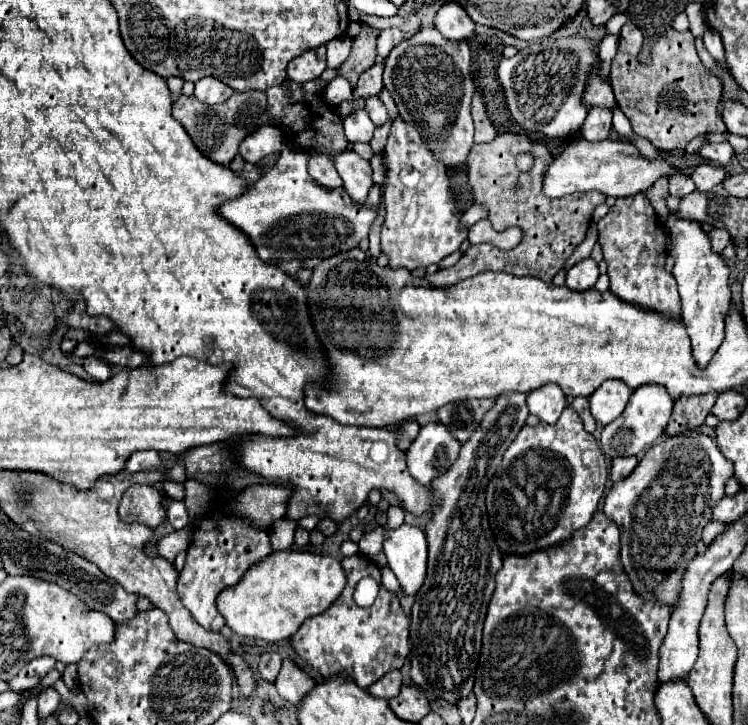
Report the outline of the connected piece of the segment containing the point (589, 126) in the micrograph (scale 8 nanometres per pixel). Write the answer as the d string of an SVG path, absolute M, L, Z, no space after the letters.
M605 106L593 108L581 126L581 136L589 142L597 142L607 138L609 132L611 132L611 112Z

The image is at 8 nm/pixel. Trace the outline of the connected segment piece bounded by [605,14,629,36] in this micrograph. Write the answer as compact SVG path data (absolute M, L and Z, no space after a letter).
M615 14L615 16L605 24L605 32L607 32L607 34L615 34L615 36L617 36L617 34L619 34L619 30L623 28L623 24L625 24L627 20L629 20L629 18L627 18L625 14Z

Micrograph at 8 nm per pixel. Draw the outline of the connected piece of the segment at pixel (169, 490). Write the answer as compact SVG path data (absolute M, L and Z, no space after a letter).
M165 478L163 480L163 492L169 496L169 498L173 498L173 500L183 500L183 496L185 496L185 488L183 488L183 484L177 484L177 482L171 482L169 478Z

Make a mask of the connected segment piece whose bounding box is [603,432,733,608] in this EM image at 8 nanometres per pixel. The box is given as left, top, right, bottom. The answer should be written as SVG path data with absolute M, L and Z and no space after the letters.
M687 432L651 446L637 464L635 472L631 472L627 480L621 480L609 490L603 510L607 518L615 520L621 530L623 568L639 596L665 602L669 608L675 606L675 596L679 594L679 576L683 576L683 568L687 566L691 556L697 554L695 542L701 540L701 530L711 520L711 508L723 498L725 482L731 476L731 462L725 460L717 444L701 432Z

